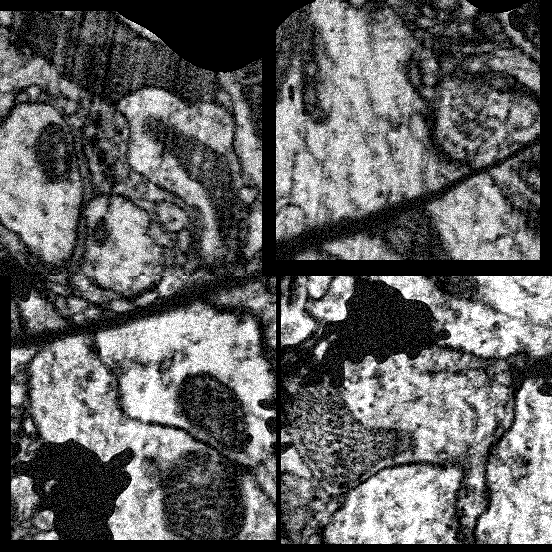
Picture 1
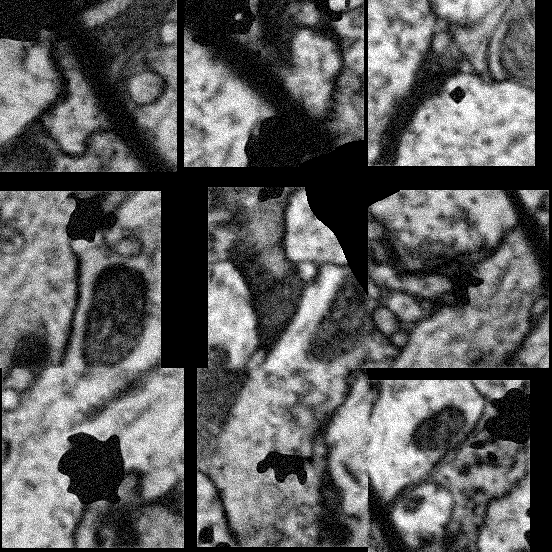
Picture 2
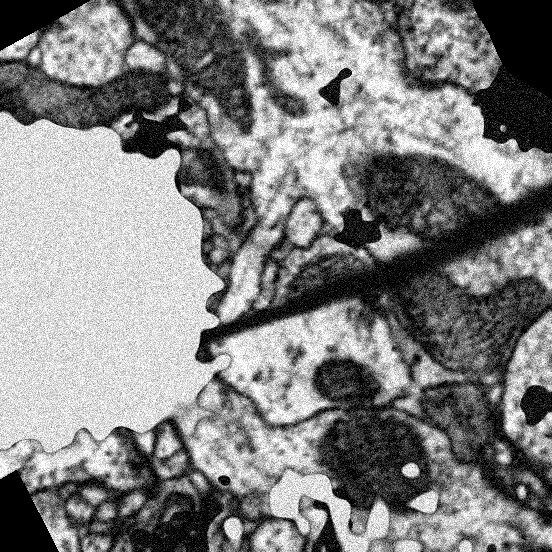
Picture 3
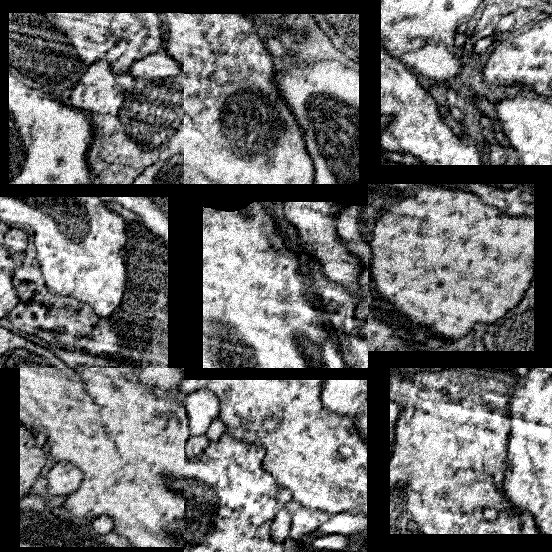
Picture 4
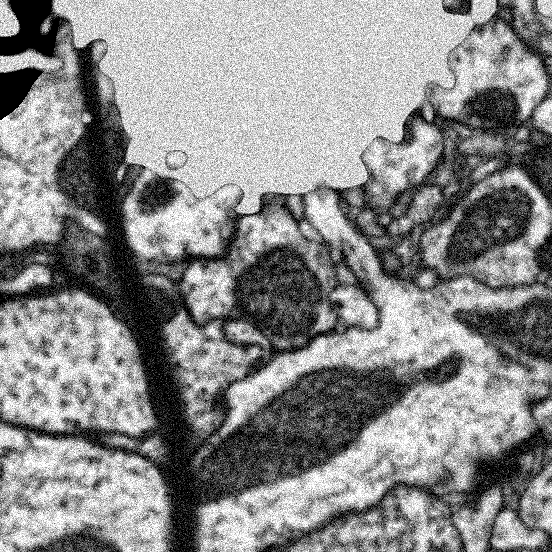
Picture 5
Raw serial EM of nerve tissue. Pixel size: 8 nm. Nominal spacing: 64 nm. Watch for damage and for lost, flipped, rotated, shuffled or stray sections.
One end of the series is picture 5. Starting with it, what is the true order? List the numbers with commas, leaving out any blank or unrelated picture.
5, 3, 1, 4, 2

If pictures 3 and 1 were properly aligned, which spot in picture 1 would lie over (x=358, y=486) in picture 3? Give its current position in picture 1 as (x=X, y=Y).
(x=175, y=513)

